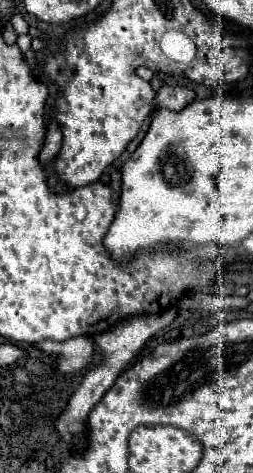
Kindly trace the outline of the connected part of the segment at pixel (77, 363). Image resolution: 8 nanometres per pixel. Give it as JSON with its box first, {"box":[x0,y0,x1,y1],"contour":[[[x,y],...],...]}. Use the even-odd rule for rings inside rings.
{"box":[37,337,93,373],"contour":[[[73,337],[69,341],[41,341],[37,343],[39,349],[49,353],[59,353],[59,369],[63,373],[73,373],[83,369],[93,357],[93,341],[89,337]]]}

